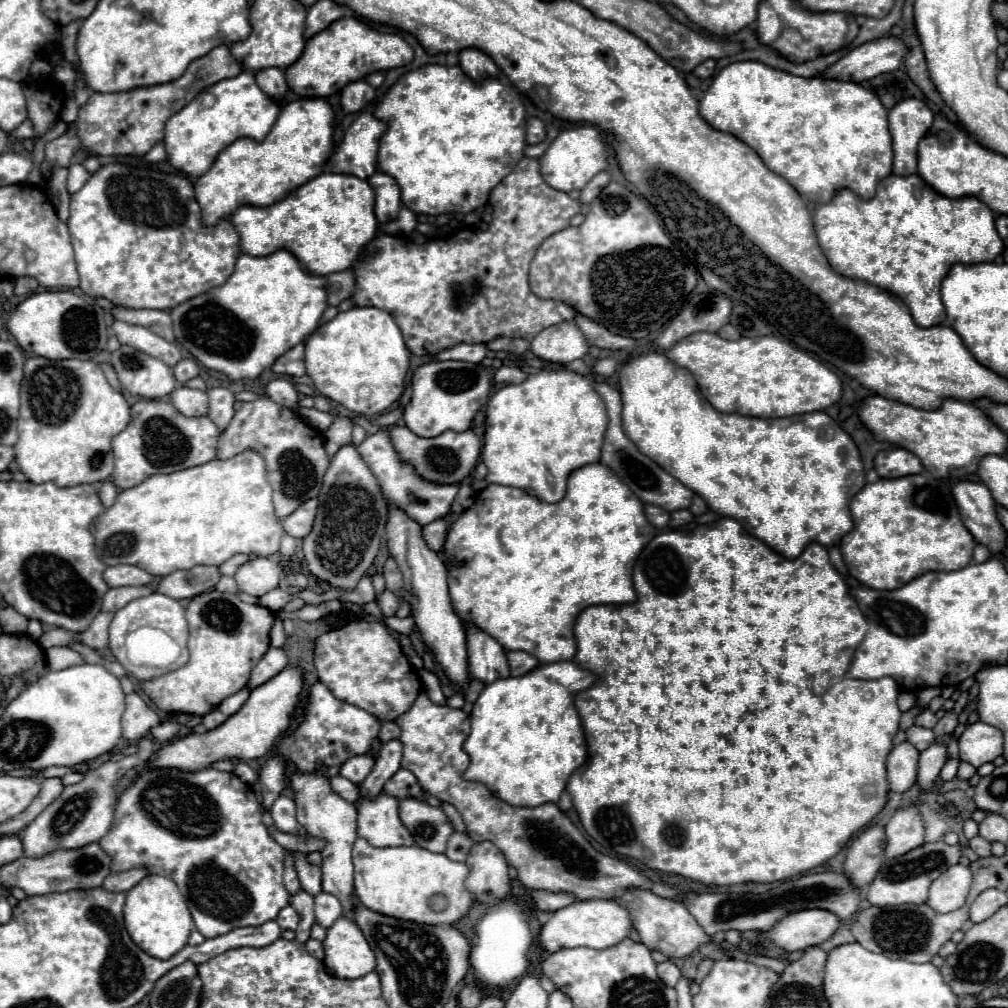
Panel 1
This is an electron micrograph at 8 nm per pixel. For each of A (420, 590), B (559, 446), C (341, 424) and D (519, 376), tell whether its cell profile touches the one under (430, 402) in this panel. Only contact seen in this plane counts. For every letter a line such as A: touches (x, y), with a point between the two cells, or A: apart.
A: apart
B: touches (488, 399)
C: apart
D: touches (492, 378)

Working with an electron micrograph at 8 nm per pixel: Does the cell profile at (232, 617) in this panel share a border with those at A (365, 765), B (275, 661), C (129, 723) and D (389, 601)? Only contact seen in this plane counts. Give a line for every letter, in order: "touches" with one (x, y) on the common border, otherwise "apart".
A: apart
B: touches (255, 665)
C: touches (149, 701)
D: apart

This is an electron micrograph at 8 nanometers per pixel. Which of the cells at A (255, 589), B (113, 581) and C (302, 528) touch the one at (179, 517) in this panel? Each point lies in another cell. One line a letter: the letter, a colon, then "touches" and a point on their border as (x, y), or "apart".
A: touches (262, 556)
B: touches (134, 565)
C: touches (283, 527)

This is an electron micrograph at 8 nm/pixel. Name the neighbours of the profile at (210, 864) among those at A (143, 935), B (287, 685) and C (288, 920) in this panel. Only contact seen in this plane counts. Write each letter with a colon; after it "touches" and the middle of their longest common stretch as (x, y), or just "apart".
A: touches (180, 892)
B: touches (177, 768)
C: touches (281, 909)

